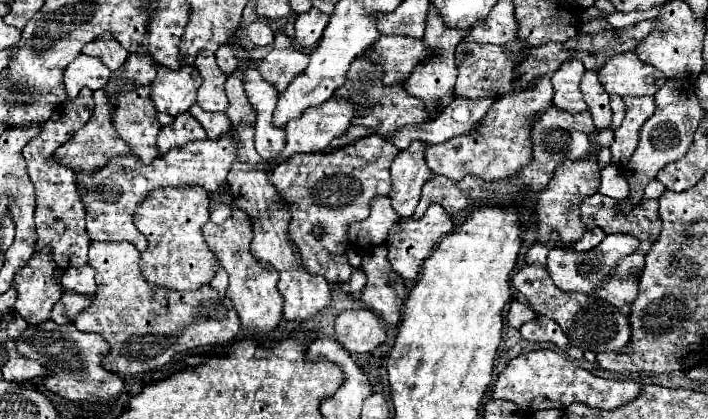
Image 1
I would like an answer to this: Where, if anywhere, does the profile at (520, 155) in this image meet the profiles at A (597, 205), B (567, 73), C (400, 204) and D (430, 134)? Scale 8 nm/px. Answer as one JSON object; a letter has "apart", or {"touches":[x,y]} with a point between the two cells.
{"A":"apart","B":{"touches":[553,89]},"C":{"touches":[426,161]},"D":{"touches":[466,132]}}

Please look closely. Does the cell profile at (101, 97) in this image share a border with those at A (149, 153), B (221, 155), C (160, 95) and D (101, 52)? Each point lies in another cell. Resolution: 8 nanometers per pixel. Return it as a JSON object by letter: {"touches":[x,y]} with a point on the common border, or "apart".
{"A":{"touches":[116,128]},"B":{"touches":[102,166]},"C":"apart","D":"apart"}

